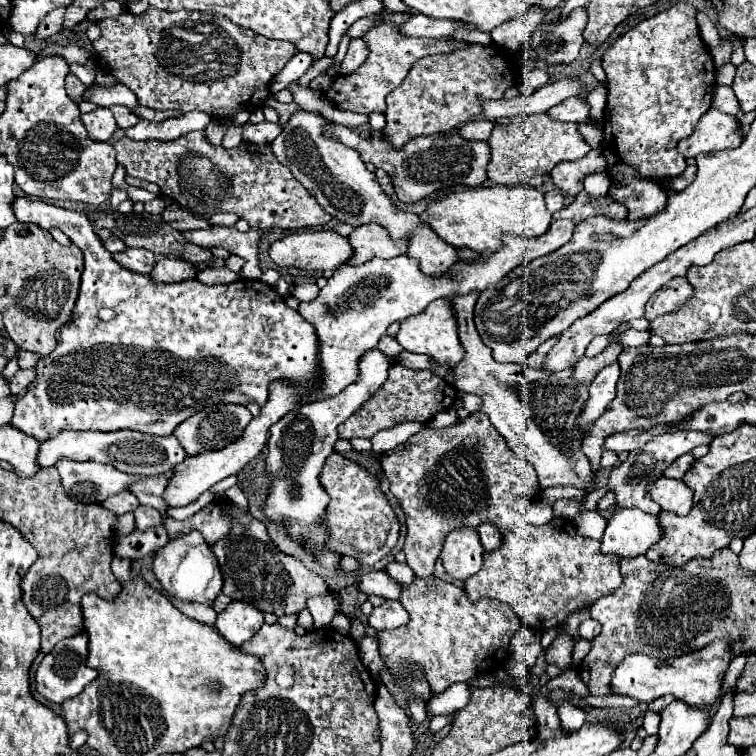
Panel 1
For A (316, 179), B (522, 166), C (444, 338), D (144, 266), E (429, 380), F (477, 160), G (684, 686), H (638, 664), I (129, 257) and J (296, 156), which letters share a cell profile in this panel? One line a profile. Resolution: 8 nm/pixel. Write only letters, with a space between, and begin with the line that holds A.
A J
B
C
D I
E
F
G H

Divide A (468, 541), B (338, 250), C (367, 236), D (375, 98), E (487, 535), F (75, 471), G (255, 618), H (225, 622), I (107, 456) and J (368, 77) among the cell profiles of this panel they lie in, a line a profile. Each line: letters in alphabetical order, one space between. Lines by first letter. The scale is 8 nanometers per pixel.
A
B
C
D J
E
F
G H
I

